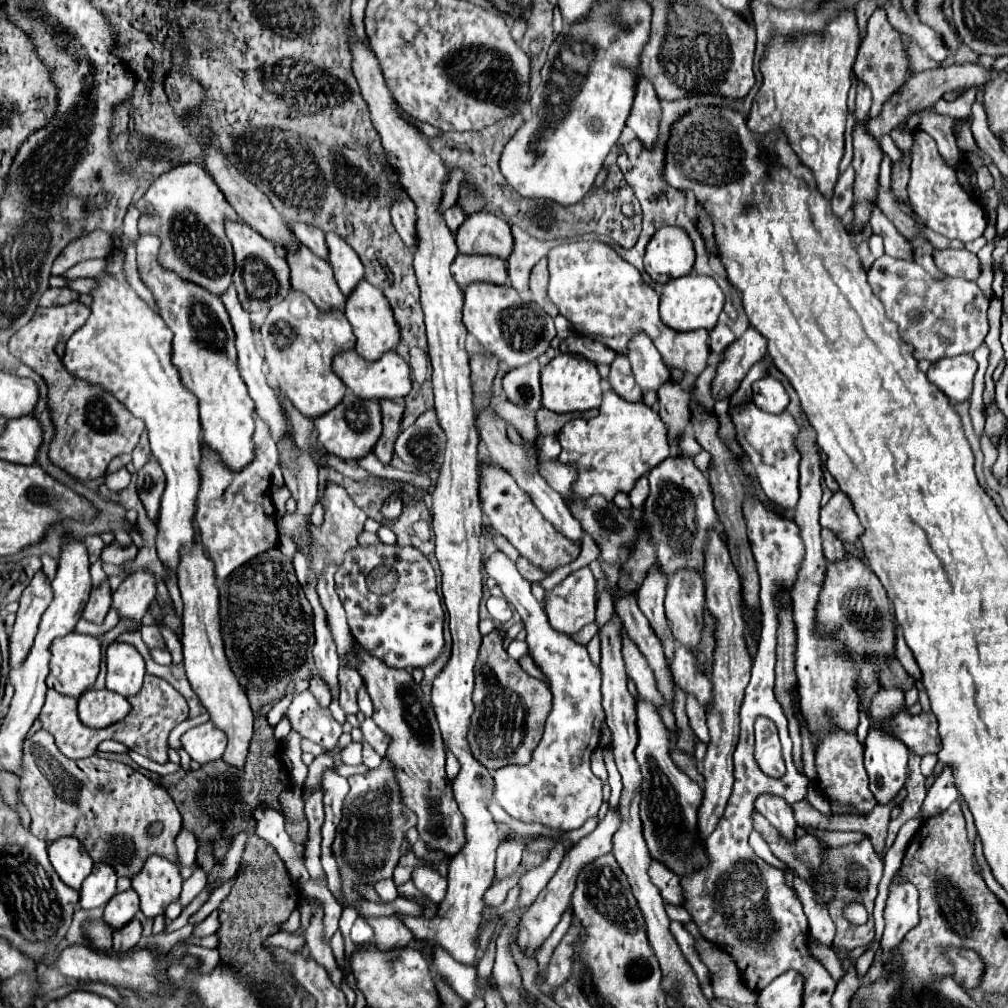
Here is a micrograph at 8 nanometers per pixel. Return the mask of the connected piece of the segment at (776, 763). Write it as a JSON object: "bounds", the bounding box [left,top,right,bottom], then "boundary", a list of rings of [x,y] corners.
{"bounds":[755,717,786,779],"boundary":[[[765,717],[755,721],[755,761],[772,778],[778,779],[786,772],[775,723]]]}

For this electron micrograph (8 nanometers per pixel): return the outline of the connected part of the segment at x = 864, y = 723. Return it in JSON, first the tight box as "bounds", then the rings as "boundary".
{"bounds":[856,710,871,746],"boundary":[[[859,710],[859,721],[860,722],[857,727],[857,731],[856,731],[857,737],[860,741],[860,743],[863,743],[863,746],[865,746],[865,738],[867,736],[871,722],[862,710]]]}

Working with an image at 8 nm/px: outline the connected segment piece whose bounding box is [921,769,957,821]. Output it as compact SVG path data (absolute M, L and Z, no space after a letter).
M943 769L921 805L921 821L925 821L929 815L945 811L955 799L957 799L957 789L953 785L953 775L949 769Z

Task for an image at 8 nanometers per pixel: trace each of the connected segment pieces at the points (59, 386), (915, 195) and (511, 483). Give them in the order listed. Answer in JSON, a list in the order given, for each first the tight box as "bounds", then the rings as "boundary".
[{"bounds":[9,301,145,481],"boundary":[[[79,301],[59,307],[39,307],[33,319],[9,341],[11,355],[37,371],[49,387],[49,409],[55,423],[55,439],[49,449],[51,461],[83,481],[101,477],[103,467],[107,467],[115,455],[131,453],[145,429],[145,423],[133,417],[123,403],[105,391],[105,387],[93,387],[85,383],[85,379],[69,375],[61,357],[55,353],[57,343],[65,343],[73,331],[89,319],[89,311],[91,309]]]},{"bounds":[907,131,985,243],"boundary":[[[917,131],[913,135],[913,161],[911,161],[911,179],[907,185],[907,193],[909,193],[909,201],[913,205],[913,211],[917,213],[917,217],[935,233],[947,237],[947,239],[959,239],[963,243],[975,241],[977,237],[983,235],[985,231],[985,213],[981,209],[981,205],[971,199],[961,185],[957,183],[957,175],[951,167],[945,165],[945,161],[941,159],[937,145],[933,141],[933,137],[929,137],[925,131]]]},{"bounds":[481,463,579,573],"boundary":[[[481,463],[481,509],[489,517],[491,525],[507,537],[507,541],[519,551],[521,557],[529,559],[535,567],[539,567],[545,573],[553,573],[555,569],[571,563],[579,555],[579,543],[573,543],[565,539],[555,527],[533,507],[533,501],[521,487],[517,487],[517,481],[509,471],[497,467],[495,463]]]}]

